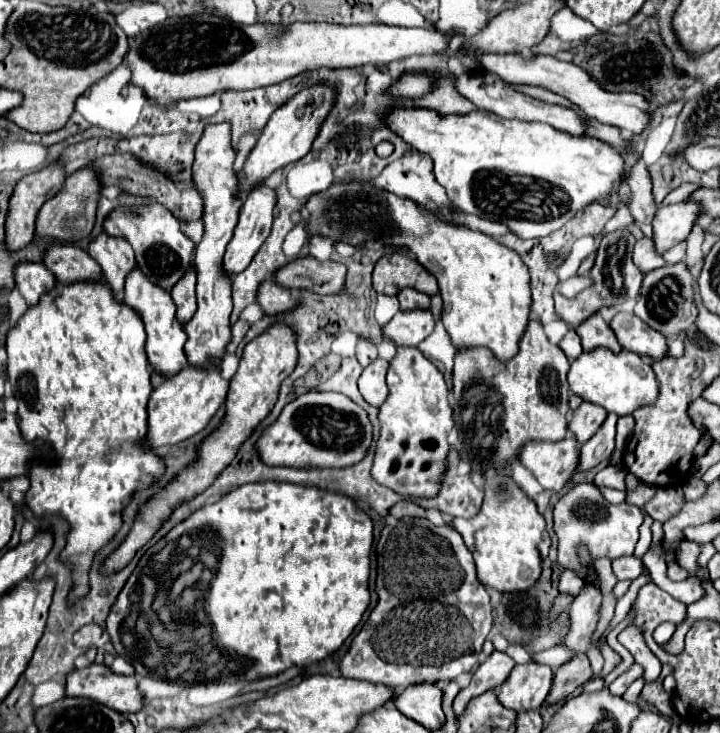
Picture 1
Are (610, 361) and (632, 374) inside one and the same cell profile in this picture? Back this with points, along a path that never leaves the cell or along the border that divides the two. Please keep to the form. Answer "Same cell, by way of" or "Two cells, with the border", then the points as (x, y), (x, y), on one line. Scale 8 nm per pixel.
Same cell, by way of (621, 369)

